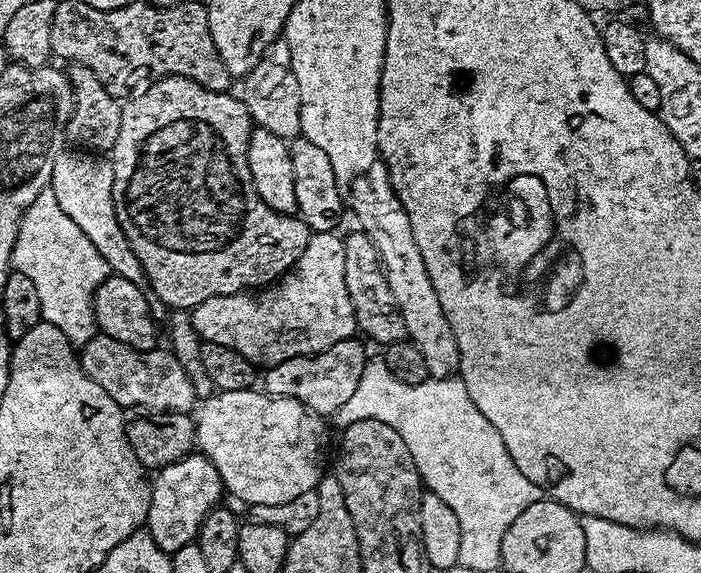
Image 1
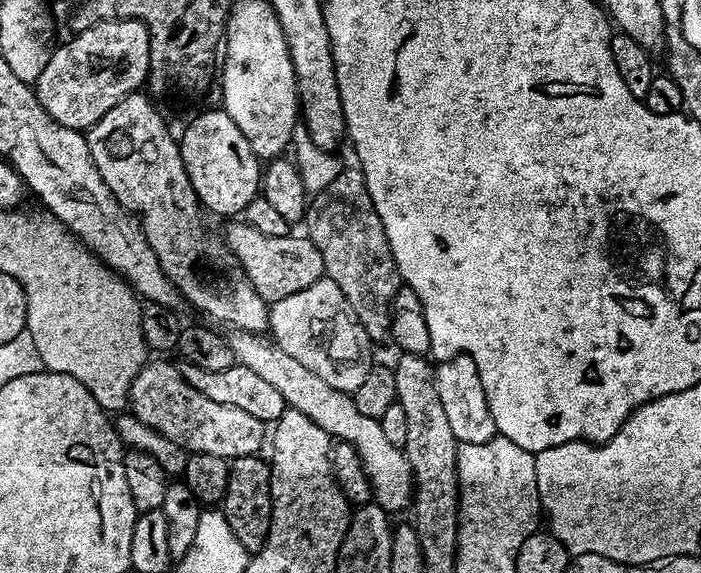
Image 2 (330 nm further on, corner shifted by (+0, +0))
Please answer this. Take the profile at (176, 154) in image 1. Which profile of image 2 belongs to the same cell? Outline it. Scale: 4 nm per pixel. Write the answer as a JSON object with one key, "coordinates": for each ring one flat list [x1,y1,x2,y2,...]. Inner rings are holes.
{"coordinates":[[243,222,229,224,232,225,228,228,228,236,226,235,228,249,234,258,238,258,254,290,270,306,282,298,290,298,290,294,298,294,298,290,306,290,306,286,314,286,314,282,324,276,322,254,307,235,270,236]]}

